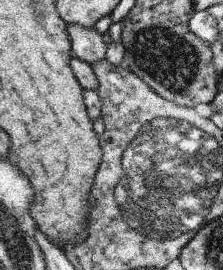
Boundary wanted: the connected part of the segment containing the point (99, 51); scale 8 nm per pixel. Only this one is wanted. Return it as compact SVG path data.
M66 24L66 28L75 57L90 63L90 65L106 57L108 45L105 44L103 36L94 27L88 28L79 24Z

